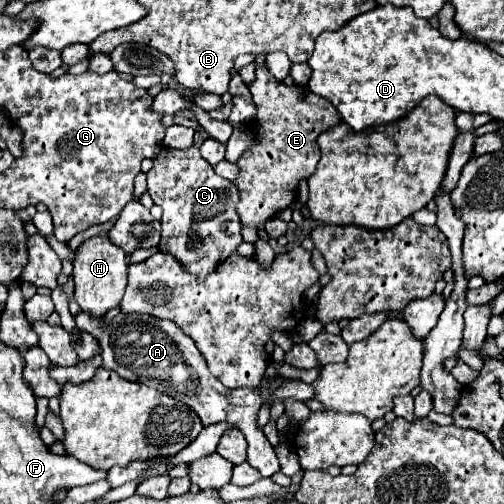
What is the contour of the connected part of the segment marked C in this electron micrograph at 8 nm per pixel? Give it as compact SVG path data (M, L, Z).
M163 148L147 174L147 192L151 194L153 202L163 208L159 250L179 258L187 272L199 276L199 280L203 280L203 276L207 276L207 272L215 268L219 260L231 256L239 242L243 242L241 222L235 212L239 202L237 188L233 182L215 176L213 166L203 160L199 148Z

